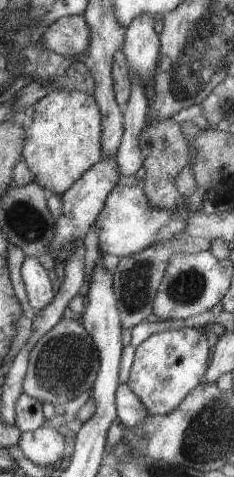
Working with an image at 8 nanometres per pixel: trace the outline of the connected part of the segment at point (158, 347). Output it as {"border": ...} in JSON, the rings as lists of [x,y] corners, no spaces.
{"border":[[[181,327],[149,335],[132,350],[133,361],[122,382],[143,403],[147,414],[165,415],[173,411],[183,397],[199,383],[209,361],[209,343],[203,329]]]}

